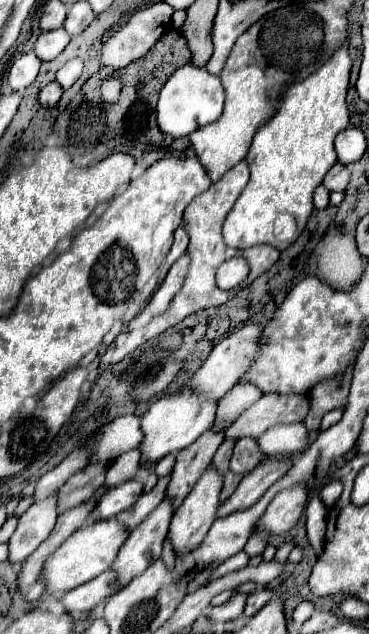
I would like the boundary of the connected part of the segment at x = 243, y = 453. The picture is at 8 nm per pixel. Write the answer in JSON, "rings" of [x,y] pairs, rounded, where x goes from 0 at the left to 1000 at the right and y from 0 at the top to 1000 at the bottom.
{"rings":[[[680,689],[648,692],[631,705],[621,740],[631,746],[669,746],[707,727],[707,721],[713,721],[713,711],[702,708],[691,692],[680,692]]]}

